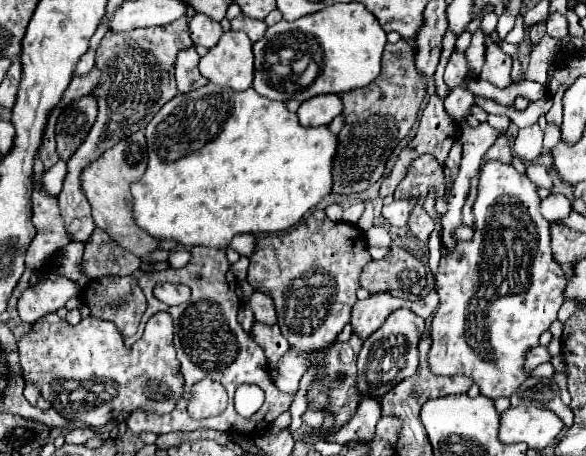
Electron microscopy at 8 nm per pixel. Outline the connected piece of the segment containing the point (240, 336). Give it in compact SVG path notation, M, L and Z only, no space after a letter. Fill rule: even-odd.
M197 246L197 248L191 250L191 254L193 254L191 262L187 266L179 268L179 270L169 268L169 270L139 278L139 286L143 288L143 292L147 296L147 304L149 304L149 308L143 314L143 320L147 322L147 318L157 314L157 312L169 312L175 320L175 350L177 350L177 358L181 362L181 372L183 372L183 378L185 378L185 392L187 394L183 394L183 400L179 400L175 412L171 412L169 416L145 416L143 412L135 412L135 416L131 416L131 420L127 420L127 426L137 436L141 432L167 434L167 432L177 432L177 430L179 432L189 432L189 430L197 430L197 428L213 428L213 430L221 430L221 432L243 432L243 434L251 434L259 426L263 430L281 412L289 410L291 398L283 398L283 394L269 380L267 360L263 356L263 350L243 332L243 328L237 322L237 312L239 312L239 306L241 306L241 300L235 292L237 290L237 280L233 276L231 264L225 258L225 250ZM161 282L187 284L191 288L191 300L187 304L177 306L177 308L159 306L159 300L153 296L153 286L161 284ZM203 378L217 380L219 384L223 384L223 388L229 394L229 406L225 408L225 412L221 416L193 420L187 414L187 404L191 400L193 384L203 380ZM245 382L257 384L265 390L265 404L251 418L237 416L237 412L233 408L233 402L231 402L235 388L239 384L245 384Z

